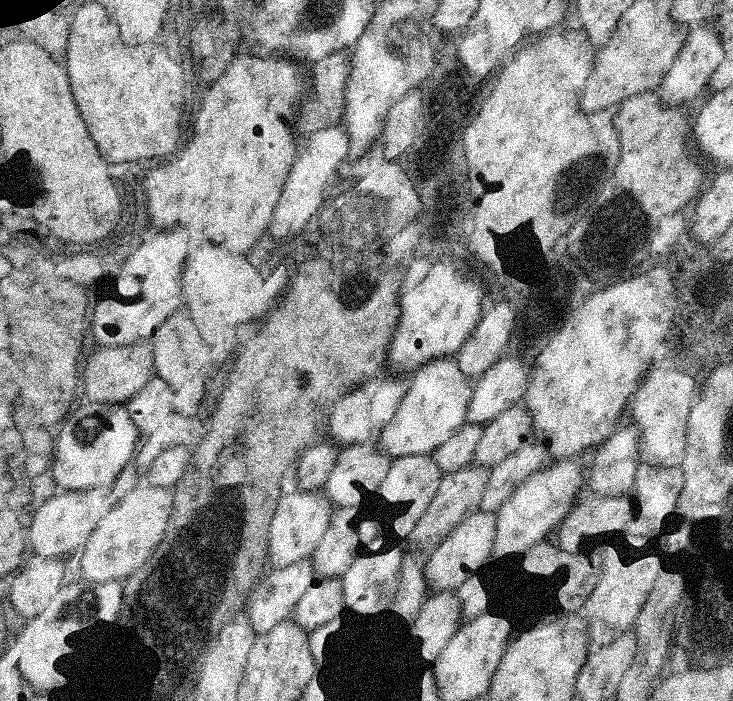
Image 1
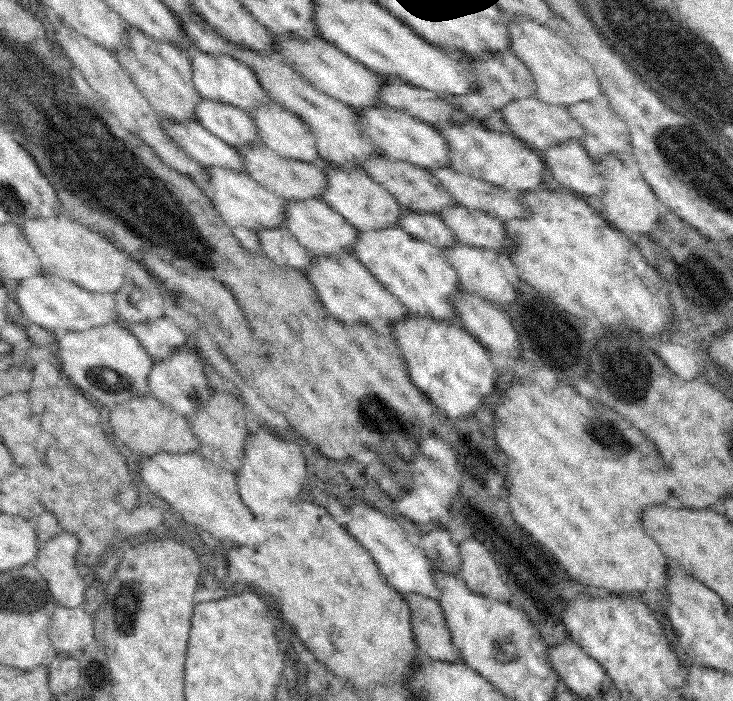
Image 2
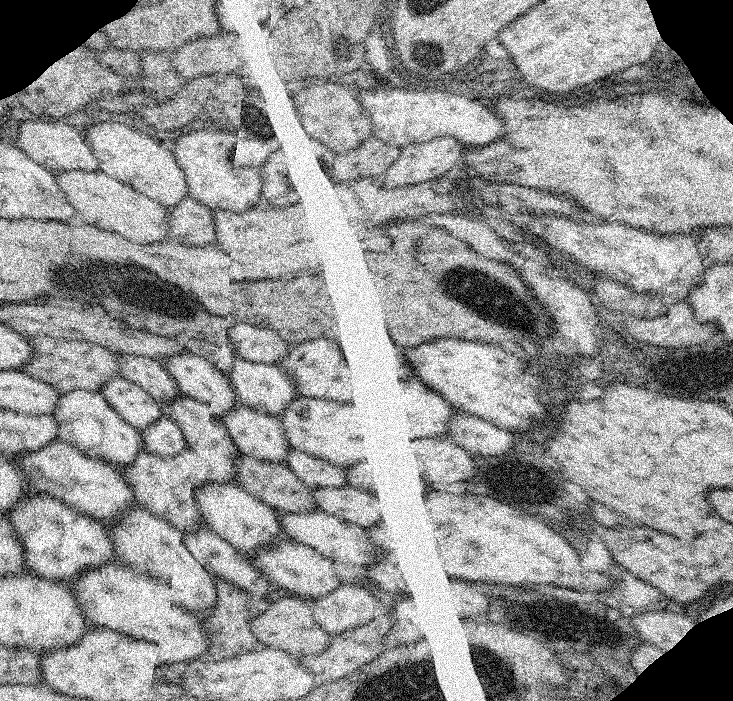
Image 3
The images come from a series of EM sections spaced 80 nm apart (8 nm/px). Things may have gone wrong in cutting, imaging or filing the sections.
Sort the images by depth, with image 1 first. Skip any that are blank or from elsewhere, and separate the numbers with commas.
1, 2, 3

